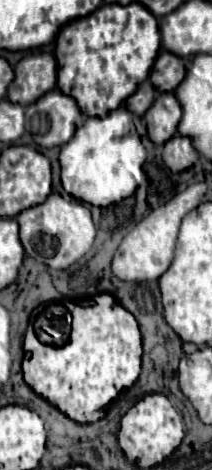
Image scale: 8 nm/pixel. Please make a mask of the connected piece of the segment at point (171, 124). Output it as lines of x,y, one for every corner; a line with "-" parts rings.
171,92
159,94
153,106
145,112
145,124
149,132
149,140
153,144
165,144
177,132
177,124
181,120
181,106

